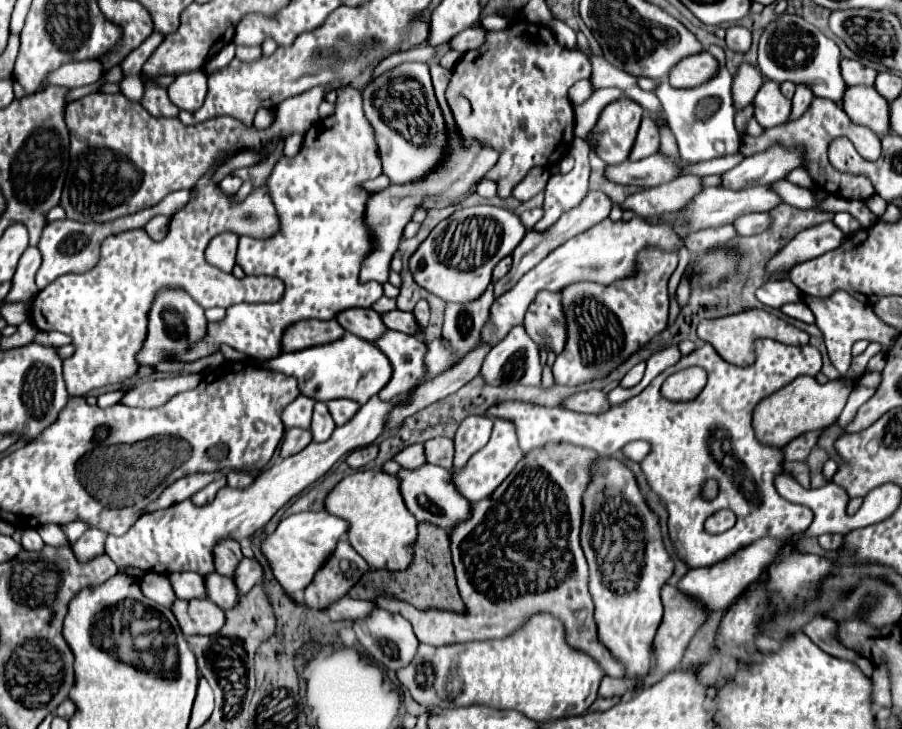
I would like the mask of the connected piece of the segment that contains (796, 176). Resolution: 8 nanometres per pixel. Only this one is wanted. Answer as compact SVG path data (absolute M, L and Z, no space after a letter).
M797 167L797 169L789 171L785 179L787 179L787 181L791 181L791 183L795 183L795 185L799 185L799 187L805 187L805 189L815 187L815 185L813 185L813 181L811 181L811 177L807 175L807 171L805 171L805 169L801 169L801 167Z

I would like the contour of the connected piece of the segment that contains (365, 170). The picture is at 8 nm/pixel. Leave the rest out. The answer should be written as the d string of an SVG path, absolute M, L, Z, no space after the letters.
M339 89L337 109L331 117L317 121L303 139L303 147L295 157L281 157L275 165L271 177L267 179L269 191L273 193L275 209L281 217L281 229L271 239L239 239L237 251L237 265L245 271L245 275L275 275L285 283L285 295L277 303L265 305L235 305L227 311L225 321L213 325L209 323L209 331L205 341L197 343L189 355L179 357L179 361L195 361L199 357L211 355L219 349L221 343L231 345L233 349L249 355L251 359L263 361L273 359L283 353L281 349L281 335L283 331L303 319L321 319L329 321L335 319L341 311L351 307L371 307L379 297L383 297L383 285L377 281L359 283L359 271L365 257L375 247L373 231L367 225L365 209L367 201L373 195L371 191L363 189L363 183L375 179L383 173L381 169L381 155L375 139L375 129L365 117L363 111L363 97L357 89Z

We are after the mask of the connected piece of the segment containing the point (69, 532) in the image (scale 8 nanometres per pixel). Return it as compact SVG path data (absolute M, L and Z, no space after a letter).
M69 523L69 525L63 525L63 529L65 529L65 535L69 537L69 541L73 543L89 529L89 525L85 525L85 523Z

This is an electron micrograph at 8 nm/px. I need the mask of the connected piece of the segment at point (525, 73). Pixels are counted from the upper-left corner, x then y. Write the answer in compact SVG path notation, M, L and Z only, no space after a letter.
M519 19L505 31L489 31L485 45L479 49L475 63L457 63L447 89L447 101L453 109L455 123L465 143L481 139L499 151L497 165L487 173L489 179L499 183L499 197L509 197L513 187L527 175L535 165L549 167L561 161L573 141L573 105L567 97L569 87L579 79L591 77L591 63L581 51L563 51L555 41L553 33L544 25L534 25Z

